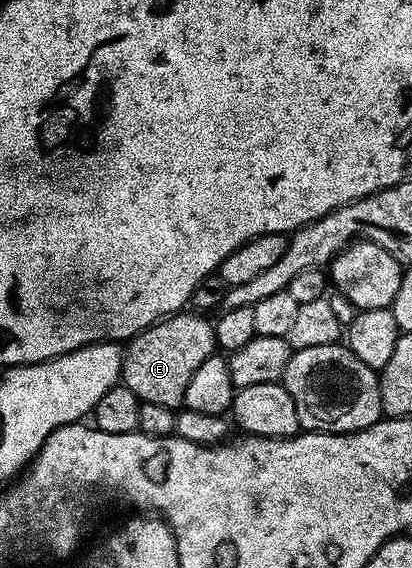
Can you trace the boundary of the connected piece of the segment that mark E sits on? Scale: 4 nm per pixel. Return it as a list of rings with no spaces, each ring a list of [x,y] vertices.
[[[177,313],[169,315],[158,323],[152,324],[144,331],[139,331],[127,340],[124,352],[124,373],[122,376],[123,386],[129,387],[140,399],[141,403],[153,403],[154,405],[166,405],[173,409],[179,408],[186,397],[186,385],[190,385],[190,377],[194,377],[194,369],[206,361],[217,350],[216,328],[211,322],[208,323],[203,314]]]

